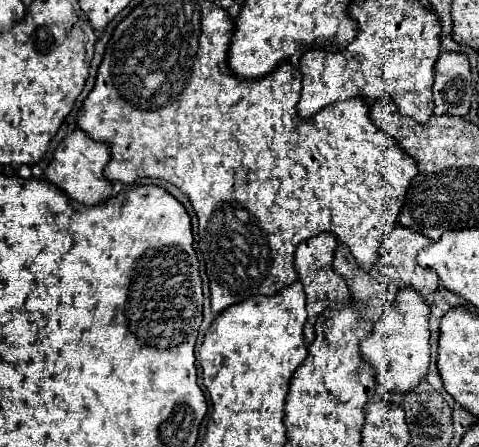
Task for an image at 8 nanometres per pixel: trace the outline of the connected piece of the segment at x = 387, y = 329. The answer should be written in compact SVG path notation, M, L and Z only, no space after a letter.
M405 288L397 294L391 308L373 324L369 338L361 342L361 356L377 368L377 384L391 394L413 392L425 380L429 368L429 306L415 290Z

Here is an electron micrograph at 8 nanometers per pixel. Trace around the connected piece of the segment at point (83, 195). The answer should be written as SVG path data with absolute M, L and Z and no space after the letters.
M75 130L55 150L53 162L45 170L45 180L63 190L69 198L77 200L79 204L103 204L111 196L111 182L103 178L103 168L109 162L109 154L109 146L103 146L103 142L91 142L91 138L87 138L81 130Z

